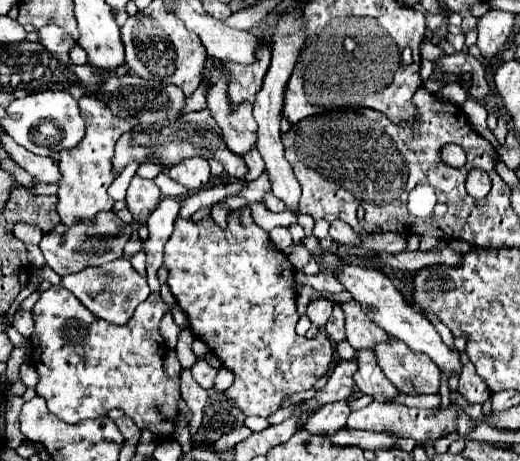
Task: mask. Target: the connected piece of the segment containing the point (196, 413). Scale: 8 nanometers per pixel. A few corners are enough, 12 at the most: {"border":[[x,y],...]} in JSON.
{"border":[[190,369],[180,371],[180,393],[192,411],[191,439],[202,424],[206,391],[192,379]]}

